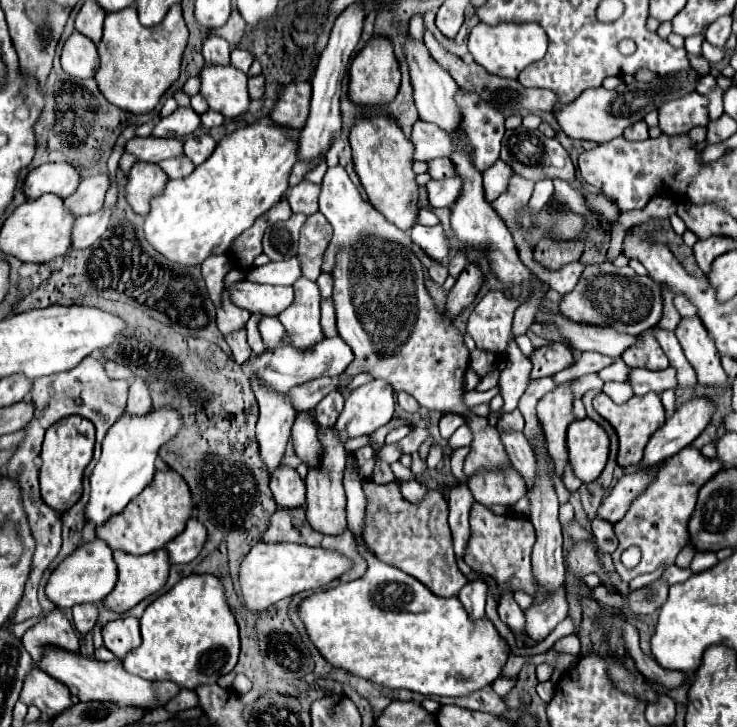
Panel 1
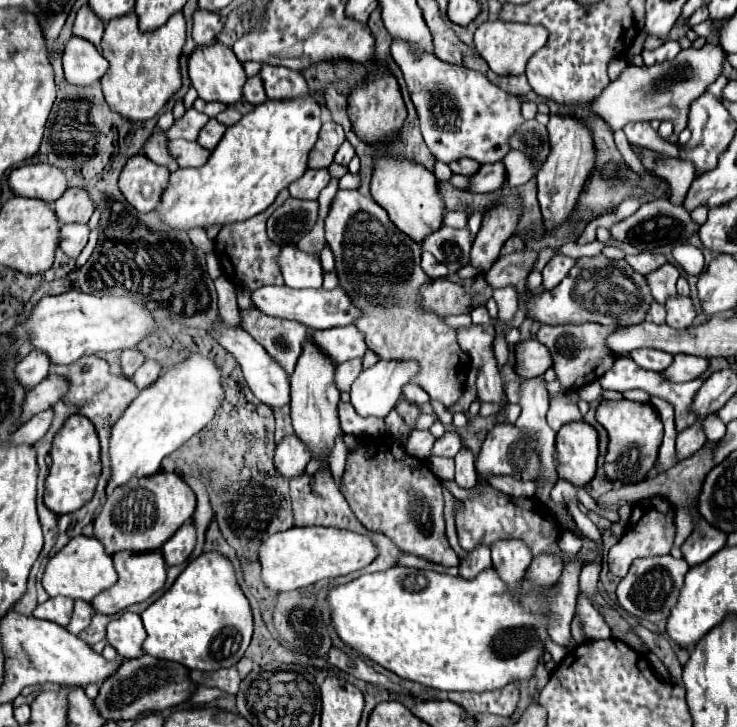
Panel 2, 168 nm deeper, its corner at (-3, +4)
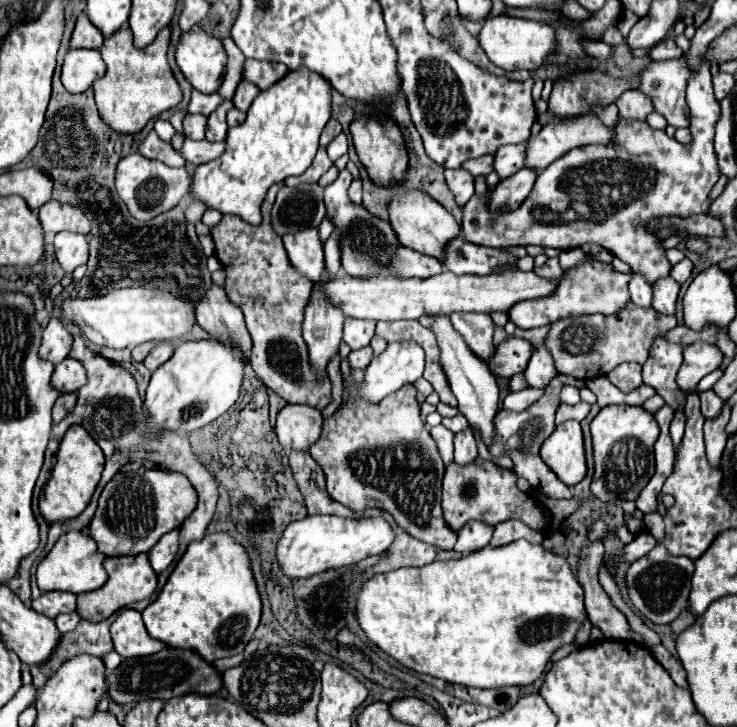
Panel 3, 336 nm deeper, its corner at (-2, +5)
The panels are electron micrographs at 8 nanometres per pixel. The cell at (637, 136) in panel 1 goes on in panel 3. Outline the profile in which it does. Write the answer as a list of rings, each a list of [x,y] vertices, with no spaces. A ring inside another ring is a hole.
[[[637,90],[623,92],[615,104],[617,104],[619,116],[623,120],[645,120],[647,114],[653,112],[651,100],[645,94],[637,92]]]

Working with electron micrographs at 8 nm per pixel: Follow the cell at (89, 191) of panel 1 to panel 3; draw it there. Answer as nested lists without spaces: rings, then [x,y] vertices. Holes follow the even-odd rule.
[[[49,200],[39,208],[39,220],[47,234],[57,234],[61,230],[81,234],[89,232],[89,220],[81,208],[75,208],[73,204],[61,204],[57,200]]]

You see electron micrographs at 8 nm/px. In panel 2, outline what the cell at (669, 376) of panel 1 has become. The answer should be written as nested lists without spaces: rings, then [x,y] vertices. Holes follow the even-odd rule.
[[[674,355],[674,363],[664,371],[668,381],[692,381],[708,369],[708,359],[698,355]]]

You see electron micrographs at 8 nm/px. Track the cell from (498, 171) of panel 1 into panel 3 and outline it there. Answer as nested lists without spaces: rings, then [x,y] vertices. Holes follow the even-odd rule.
[[[579,116],[579,118],[569,118],[569,120],[551,120],[543,126],[543,130],[529,140],[527,144],[527,156],[525,156],[525,168],[535,168],[537,172],[545,170],[551,162],[567,154],[571,148],[577,146],[587,146],[587,144],[603,144],[607,146],[613,140],[613,130],[605,128],[601,120],[595,116]]]

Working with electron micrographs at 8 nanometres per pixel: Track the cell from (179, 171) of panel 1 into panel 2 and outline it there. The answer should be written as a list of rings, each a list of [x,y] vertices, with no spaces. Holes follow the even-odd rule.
[[[152,133],[152,137],[144,143],[144,147],[142,147],[142,153],[150,159],[150,161],[154,161],[154,163],[158,163],[158,165],[164,165],[164,167],[168,167],[170,171],[176,171],[178,169],[178,163],[176,163],[176,159],[170,155],[170,151],[168,151],[168,137],[164,135],[164,133]]]

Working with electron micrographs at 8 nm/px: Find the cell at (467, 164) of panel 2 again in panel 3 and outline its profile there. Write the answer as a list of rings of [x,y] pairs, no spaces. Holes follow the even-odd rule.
[[[481,156],[477,160],[467,160],[467,164],[463,164],[461,168],[471,172],[473,176],[485,176],[493,172],[493,156]]]

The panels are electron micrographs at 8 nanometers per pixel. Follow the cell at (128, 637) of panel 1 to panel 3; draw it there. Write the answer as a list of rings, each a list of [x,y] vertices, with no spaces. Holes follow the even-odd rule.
[[[121,610],[115,622],[111,624],[111,638],[115,650],[123,658],[133,658],[133,656],[151,656],[153,652],[159,652],[165,648],[159,640],[153,640],[147,636],[147,630],[143,626],[141,614],[137,610]]]

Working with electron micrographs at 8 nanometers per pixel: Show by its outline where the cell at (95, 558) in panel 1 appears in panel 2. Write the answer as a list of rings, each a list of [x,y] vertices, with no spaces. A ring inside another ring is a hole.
[[[74,537],[66,547],[62,547],[46,565],[42,575],[42,587],[50,597],[64,595],[72,599],[92,601],[98,593],[110,589],[116,583],[116,571],[112,557],[104,551],[104,545],[96,537]]]

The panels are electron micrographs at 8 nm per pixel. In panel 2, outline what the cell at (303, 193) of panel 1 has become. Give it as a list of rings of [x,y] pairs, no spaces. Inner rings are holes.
[[[328,167],[308,169],[298,181],[290,183],[290,195],[298,199],[318,199],[318,193],[328,185],[330,173]]]

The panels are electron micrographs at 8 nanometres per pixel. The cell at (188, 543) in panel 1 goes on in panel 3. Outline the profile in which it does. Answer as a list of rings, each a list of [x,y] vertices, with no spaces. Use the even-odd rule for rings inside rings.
[[[173,530],[165,534],[151,550],[149,550],[149,560],[155,572],[163,572],[177,556],[179,552],[179,530]]]

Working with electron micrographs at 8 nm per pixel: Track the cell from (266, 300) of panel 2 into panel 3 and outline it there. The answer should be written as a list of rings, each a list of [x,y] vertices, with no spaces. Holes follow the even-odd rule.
[[[441,272],[429,280],[417,278],[351,278],[339,274],[335,280],[323,284],[325,298],[341,308],[349,318],[361,320],[417,320],[421,316],[451,316],[453,312],[509,312],[509,308],[527,298],[549,296],[557,288],[559,280],[547,280],[535,272],[499,272],[489,276],[455,276],[453,272]]]

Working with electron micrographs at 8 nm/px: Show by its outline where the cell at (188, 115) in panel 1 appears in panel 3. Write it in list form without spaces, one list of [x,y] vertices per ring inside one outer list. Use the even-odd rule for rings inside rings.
[[[187,114],[183,120],[185,136],[191,140],[203,140],[205,138],[205,124],[207,124],[207,118],[203,114]]]

